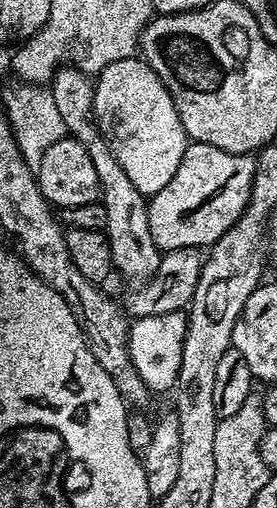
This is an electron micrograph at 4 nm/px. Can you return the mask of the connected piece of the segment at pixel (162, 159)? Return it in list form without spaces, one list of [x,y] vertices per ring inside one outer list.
[[[139,56],[113,60],[113,64],[98,74],[93,85],[95,123],[113,156],[117,156],[117,164],[125,168],[125,176],[133,180],[137,192],[145,196],[161,192],[173,180],[173,172],[177,172],[189,145],[169,88],[165,88],[161,76]]]

